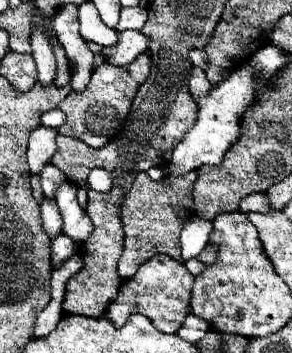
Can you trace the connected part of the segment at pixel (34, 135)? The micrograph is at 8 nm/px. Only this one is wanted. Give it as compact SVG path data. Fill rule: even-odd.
M39 126L29 136L29 148L27 148L27 162L31 168L31 174L39 174L47 164L51 164L51 158L55 154L55 136L57 130Z

